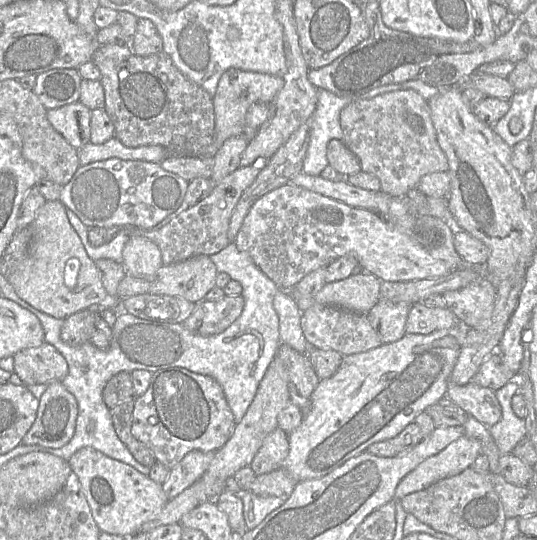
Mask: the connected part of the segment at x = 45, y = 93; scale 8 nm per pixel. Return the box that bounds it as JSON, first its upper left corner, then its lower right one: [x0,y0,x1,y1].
[33,69,82,110]

